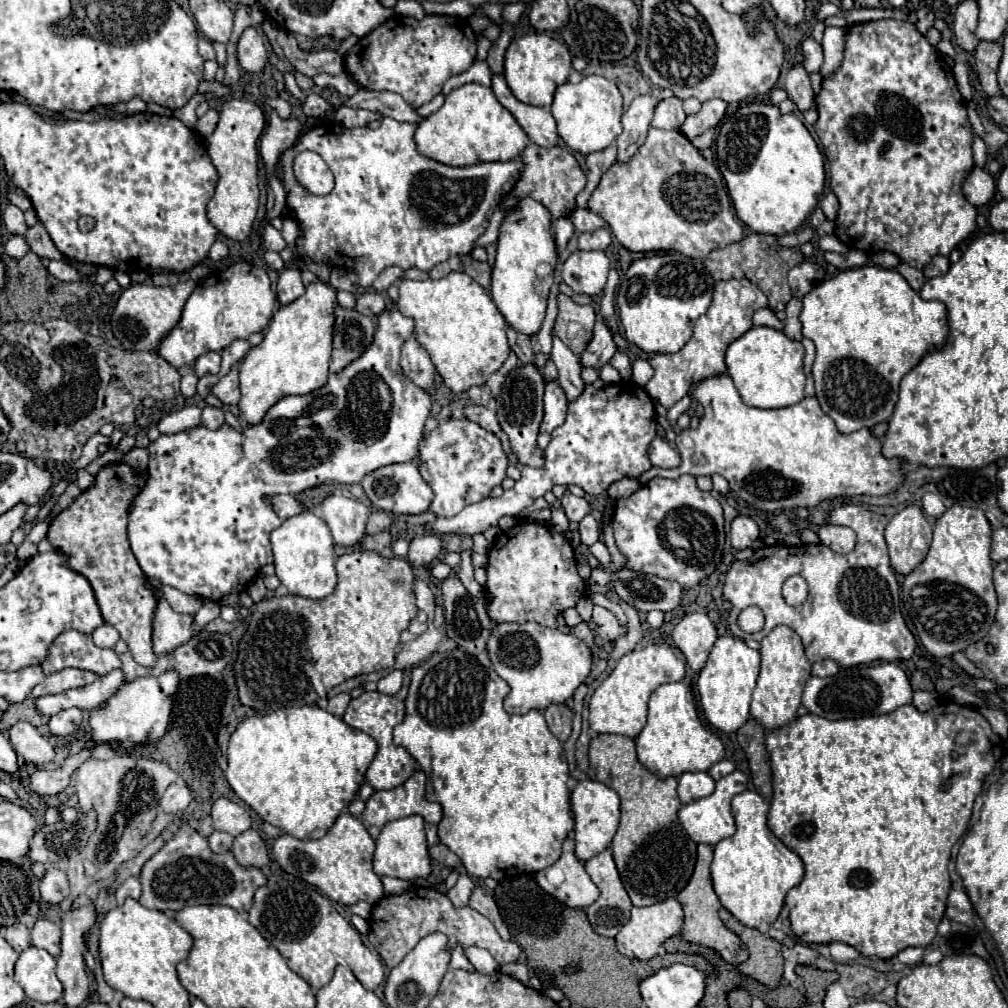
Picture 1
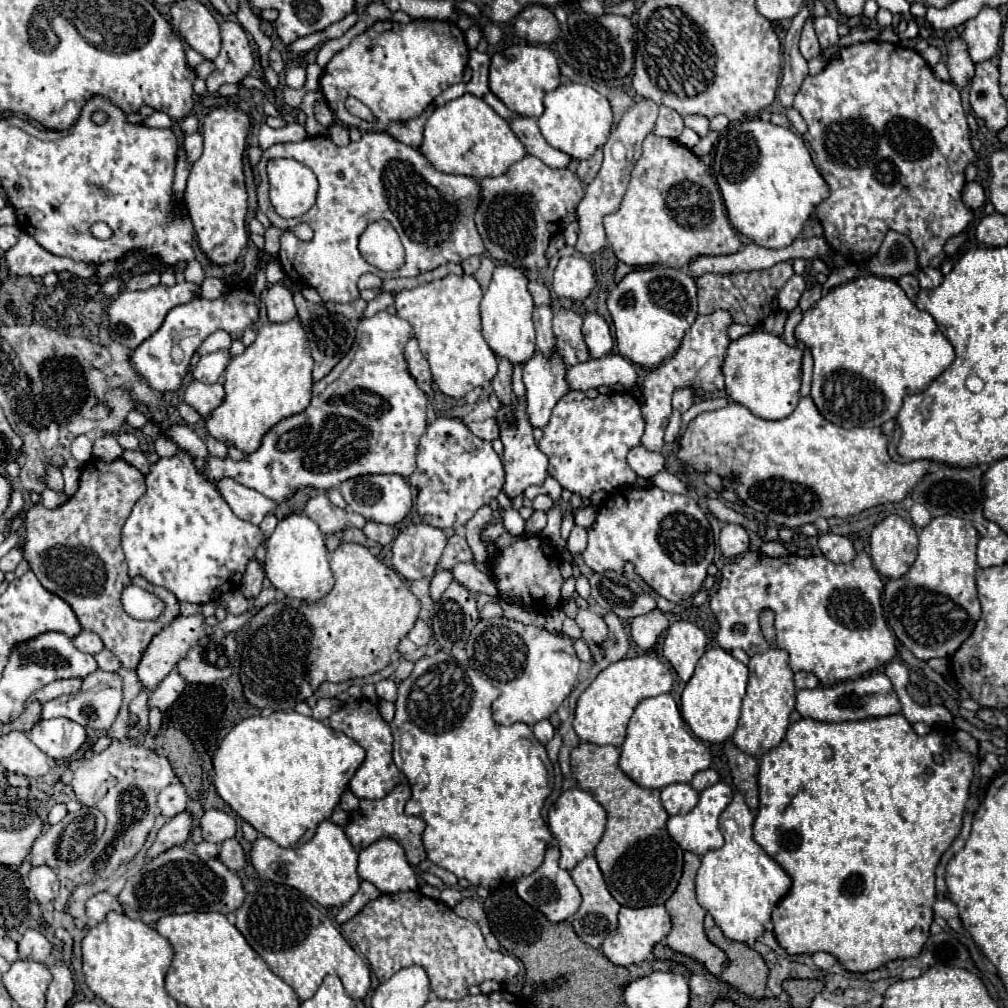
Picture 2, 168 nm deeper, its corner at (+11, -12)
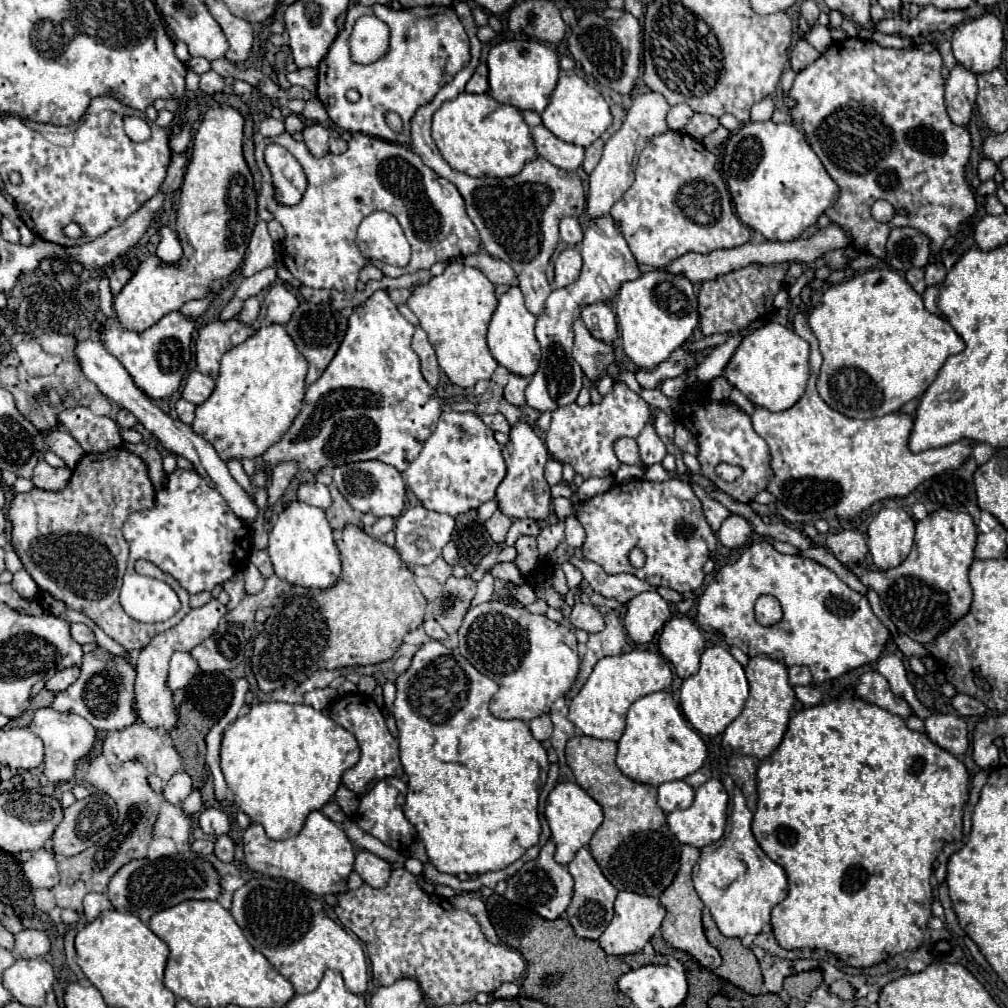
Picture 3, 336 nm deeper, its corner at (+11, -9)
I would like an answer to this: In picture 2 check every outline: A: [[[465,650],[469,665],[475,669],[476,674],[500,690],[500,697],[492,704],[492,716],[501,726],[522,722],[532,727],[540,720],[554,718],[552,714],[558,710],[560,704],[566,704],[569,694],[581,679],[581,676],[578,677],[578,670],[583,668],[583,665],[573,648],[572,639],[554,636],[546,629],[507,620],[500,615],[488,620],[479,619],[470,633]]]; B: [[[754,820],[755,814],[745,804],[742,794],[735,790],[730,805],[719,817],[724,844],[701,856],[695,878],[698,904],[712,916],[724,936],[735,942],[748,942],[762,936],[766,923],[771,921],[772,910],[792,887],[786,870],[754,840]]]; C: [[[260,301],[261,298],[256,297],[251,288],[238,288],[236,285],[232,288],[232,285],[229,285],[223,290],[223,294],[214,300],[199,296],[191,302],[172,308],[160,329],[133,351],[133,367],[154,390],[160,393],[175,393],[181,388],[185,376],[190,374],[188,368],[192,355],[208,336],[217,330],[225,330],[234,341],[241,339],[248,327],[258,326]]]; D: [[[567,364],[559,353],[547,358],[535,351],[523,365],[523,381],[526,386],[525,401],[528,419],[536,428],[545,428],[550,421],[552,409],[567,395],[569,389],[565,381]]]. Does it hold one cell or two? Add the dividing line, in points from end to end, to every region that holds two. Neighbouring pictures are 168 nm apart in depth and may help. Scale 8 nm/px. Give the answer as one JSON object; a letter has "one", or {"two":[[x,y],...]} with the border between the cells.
{"A":"one","B":"one","C":"one","D":"one"}

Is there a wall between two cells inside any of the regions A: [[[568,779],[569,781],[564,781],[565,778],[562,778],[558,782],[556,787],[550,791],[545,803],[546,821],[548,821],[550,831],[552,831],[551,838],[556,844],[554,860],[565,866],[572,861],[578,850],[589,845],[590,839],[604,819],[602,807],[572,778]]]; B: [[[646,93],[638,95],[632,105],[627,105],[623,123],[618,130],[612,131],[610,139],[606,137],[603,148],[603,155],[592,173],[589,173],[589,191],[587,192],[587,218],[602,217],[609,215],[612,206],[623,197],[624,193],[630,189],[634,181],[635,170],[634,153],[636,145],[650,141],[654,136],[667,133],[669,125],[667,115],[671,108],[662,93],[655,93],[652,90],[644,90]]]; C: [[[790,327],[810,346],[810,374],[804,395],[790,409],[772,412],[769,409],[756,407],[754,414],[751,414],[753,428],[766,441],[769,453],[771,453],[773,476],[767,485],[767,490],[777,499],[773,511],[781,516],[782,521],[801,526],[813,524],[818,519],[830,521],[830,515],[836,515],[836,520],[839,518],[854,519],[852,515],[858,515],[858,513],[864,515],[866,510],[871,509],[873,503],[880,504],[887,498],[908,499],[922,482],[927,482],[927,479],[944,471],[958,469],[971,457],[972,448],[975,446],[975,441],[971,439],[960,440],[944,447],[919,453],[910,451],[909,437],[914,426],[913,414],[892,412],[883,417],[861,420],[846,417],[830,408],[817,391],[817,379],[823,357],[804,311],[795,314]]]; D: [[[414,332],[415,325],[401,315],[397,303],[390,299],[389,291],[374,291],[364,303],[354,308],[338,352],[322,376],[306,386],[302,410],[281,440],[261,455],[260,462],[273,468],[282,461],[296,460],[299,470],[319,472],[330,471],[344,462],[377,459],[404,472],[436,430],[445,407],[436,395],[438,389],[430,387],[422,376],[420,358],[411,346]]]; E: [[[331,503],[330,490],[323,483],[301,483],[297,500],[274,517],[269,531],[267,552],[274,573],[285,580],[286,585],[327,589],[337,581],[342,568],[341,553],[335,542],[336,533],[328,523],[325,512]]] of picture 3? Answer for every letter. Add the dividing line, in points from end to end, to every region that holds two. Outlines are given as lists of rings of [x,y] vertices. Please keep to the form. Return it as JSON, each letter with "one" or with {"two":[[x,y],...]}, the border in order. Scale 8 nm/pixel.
{"A":"one","B":"one","C":"one","D":"one","E":{"two":[[297,500],[299,499],[307,504],[314,504],[324,510]]}}

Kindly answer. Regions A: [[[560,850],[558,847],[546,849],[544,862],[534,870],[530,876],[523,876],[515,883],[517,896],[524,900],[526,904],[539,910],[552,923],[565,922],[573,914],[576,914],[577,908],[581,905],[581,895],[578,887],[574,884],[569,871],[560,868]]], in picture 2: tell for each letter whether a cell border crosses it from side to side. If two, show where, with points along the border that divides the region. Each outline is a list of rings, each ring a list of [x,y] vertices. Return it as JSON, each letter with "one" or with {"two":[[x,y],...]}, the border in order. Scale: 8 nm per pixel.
{"A":"one"}

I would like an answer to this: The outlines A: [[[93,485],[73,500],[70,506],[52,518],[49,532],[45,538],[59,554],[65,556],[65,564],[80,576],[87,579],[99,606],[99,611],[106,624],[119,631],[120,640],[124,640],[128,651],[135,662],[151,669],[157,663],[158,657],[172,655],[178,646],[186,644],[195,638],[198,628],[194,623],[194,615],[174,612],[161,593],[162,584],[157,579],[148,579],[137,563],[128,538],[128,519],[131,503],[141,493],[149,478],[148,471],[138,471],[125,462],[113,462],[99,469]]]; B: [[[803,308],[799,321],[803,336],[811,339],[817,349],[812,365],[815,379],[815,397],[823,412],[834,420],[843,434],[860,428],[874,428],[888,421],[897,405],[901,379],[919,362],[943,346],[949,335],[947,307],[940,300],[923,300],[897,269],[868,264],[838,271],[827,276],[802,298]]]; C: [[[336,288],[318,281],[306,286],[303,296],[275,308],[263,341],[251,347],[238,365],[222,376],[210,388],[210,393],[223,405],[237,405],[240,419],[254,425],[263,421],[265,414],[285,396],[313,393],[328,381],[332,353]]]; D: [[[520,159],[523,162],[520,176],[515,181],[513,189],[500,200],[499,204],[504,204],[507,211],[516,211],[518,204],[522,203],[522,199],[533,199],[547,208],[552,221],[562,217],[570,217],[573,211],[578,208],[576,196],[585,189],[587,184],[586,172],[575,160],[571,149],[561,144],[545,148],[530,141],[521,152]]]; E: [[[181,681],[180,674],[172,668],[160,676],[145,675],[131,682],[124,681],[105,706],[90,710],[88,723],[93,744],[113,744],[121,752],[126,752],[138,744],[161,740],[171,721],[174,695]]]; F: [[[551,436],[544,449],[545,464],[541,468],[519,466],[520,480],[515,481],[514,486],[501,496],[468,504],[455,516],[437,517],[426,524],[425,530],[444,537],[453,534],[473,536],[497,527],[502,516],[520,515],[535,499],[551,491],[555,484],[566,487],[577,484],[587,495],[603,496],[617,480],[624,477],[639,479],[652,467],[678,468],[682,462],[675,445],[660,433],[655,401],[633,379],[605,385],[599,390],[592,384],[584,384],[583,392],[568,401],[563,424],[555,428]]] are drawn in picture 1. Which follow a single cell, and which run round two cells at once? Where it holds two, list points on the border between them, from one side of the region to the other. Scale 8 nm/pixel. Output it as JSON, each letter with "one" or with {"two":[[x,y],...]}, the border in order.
{"A":{"two":[[148,579],[147,583],[157,595],[151,647],[158,656]]},"B":"one","C":{"two":[[239,364],[238,385],[240,395],[238,402],[235,404]]},"D":"one","E":"one","F":{"two":[[660,433],[651,440],[647,448],[648,460],[652,466]]}}

